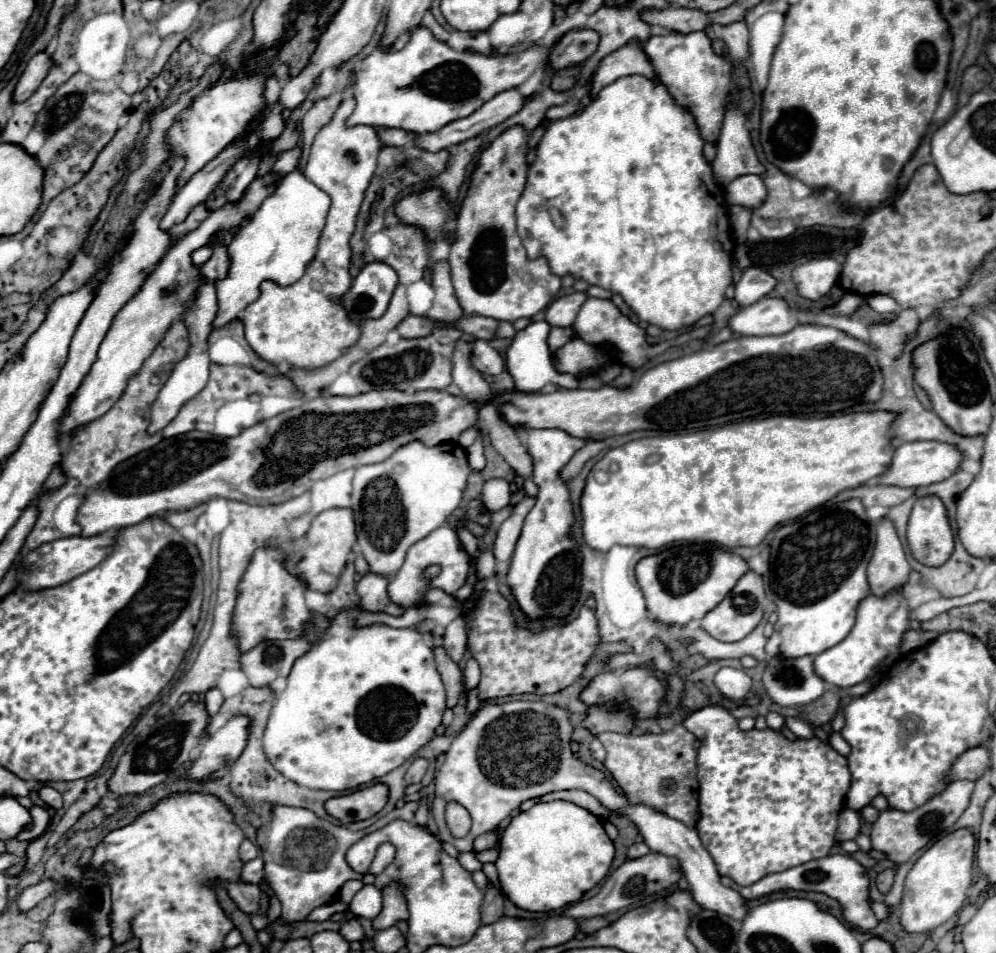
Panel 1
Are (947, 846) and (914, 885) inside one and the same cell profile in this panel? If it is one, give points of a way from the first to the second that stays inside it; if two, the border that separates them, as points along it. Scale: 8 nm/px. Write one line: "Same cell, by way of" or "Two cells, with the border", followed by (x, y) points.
Same cell, by way of (943, 876)

